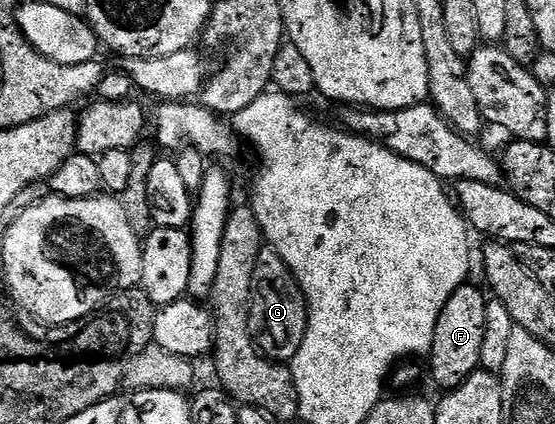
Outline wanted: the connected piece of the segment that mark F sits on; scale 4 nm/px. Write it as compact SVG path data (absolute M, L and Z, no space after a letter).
M466 284L461 286L443 304L443 312L439 312L439 324L435 324L435 340L429 349L427 361L433 378L448 392L459 388L481 364L483 352L483 328L487 324L487 294L484 289Z

